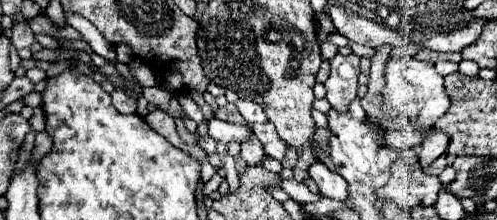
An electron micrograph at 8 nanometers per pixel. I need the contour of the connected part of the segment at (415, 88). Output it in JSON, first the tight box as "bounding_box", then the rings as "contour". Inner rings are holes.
{"bounding_box":[382,56,450,133],"contour":[[[404,56],[404,58],[400,58],[400,60],[388,60],[388,64],[386,64],[386,74],[384,74],[384,78],[386,78],[386,86],[384,86],[384,90],[382,90],[382,94],[384,94],[384,104],[382,104],[382,112],[384,112],[384,116],[386,118],[390,118],[390,120],[394,121],[397,126],[400,126],[398,128],[399,130],[393,130],[393,131],[399,131],[399,132],[406,132],[409,133],[411,131],[419,131],[416,130],[416,128],[432,128],[434,126],[434,122],[436,122],[436,118],[440,118],[442,114],[446,114],[446,110],[448,110],[448,106],[450,106],[450,100],[448,100],[448,96],[446,96],[446,92],[444,92],[444,78],[434,70],[434,64],[428,64],[428,62],[418,62],[418,60],[414,60],[412,56]]]}

